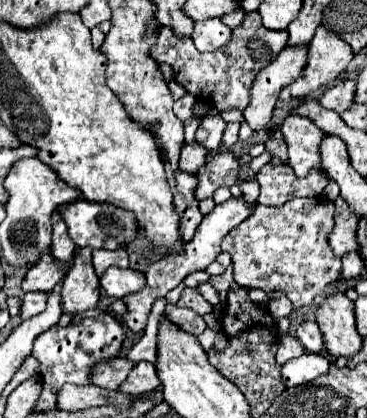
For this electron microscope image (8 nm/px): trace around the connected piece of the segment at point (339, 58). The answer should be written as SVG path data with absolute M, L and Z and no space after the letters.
M317 27L315 37L309 43L307 69L303 71L301 79L291 83L281 93L281 99L305 99L311 93L317 93L323 85L335 81L351 63L351 59L351 45L347 45L343 39L339 39L325 27Z

